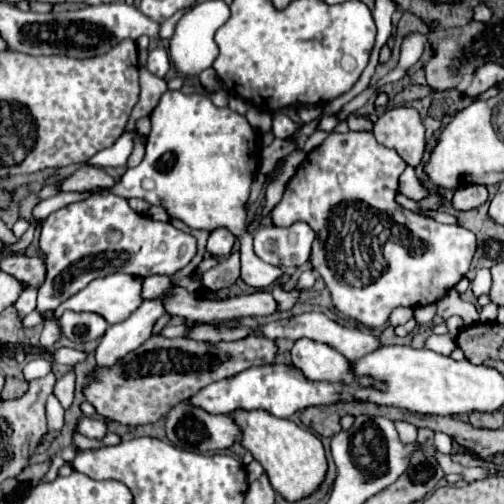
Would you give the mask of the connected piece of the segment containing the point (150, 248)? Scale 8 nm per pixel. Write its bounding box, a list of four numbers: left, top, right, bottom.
[38,192,198,314]

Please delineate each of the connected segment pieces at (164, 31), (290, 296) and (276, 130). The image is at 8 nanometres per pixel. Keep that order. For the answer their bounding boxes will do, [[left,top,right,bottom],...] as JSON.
[[160,10,188,40],[272,286,300,312],[272,113,300,138]]

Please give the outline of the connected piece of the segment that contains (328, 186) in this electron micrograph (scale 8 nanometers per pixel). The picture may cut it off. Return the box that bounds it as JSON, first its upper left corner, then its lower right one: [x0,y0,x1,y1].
[272,132,476,328]

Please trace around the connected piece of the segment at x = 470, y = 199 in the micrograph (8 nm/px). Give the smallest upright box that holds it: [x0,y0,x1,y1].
[452,184,488,210]

